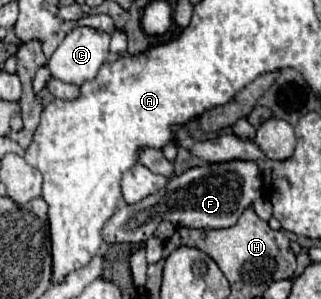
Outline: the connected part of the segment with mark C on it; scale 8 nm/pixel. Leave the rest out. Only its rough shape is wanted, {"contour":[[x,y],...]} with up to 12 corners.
{"contour":[[76,27],[48,61],[52,77],[82,85],[108,57],[110,35]]}

